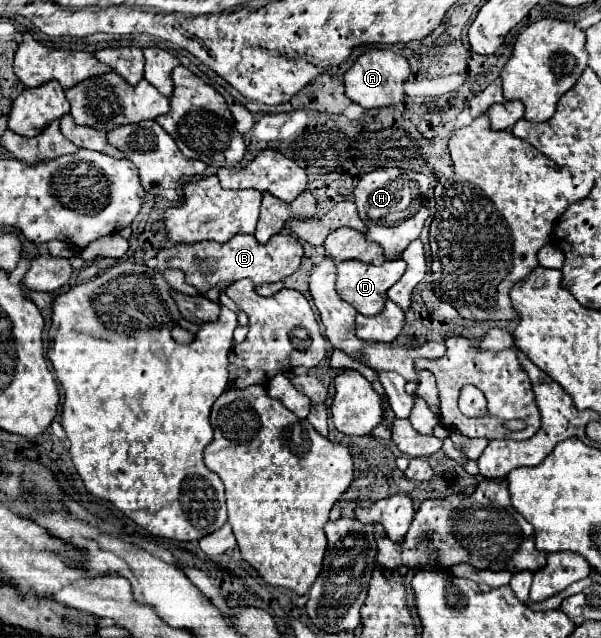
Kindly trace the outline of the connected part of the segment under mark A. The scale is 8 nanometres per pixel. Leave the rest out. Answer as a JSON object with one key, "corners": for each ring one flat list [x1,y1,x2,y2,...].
{"corners":[[369,49,359,59,345,71,343,83,345,83,345,93,351,101,359,103,365,109,375,109,375,107,387,107,387,105,397,105,403,101,403,81,409,77,411,69,405,57,389,51,389,49]]}

